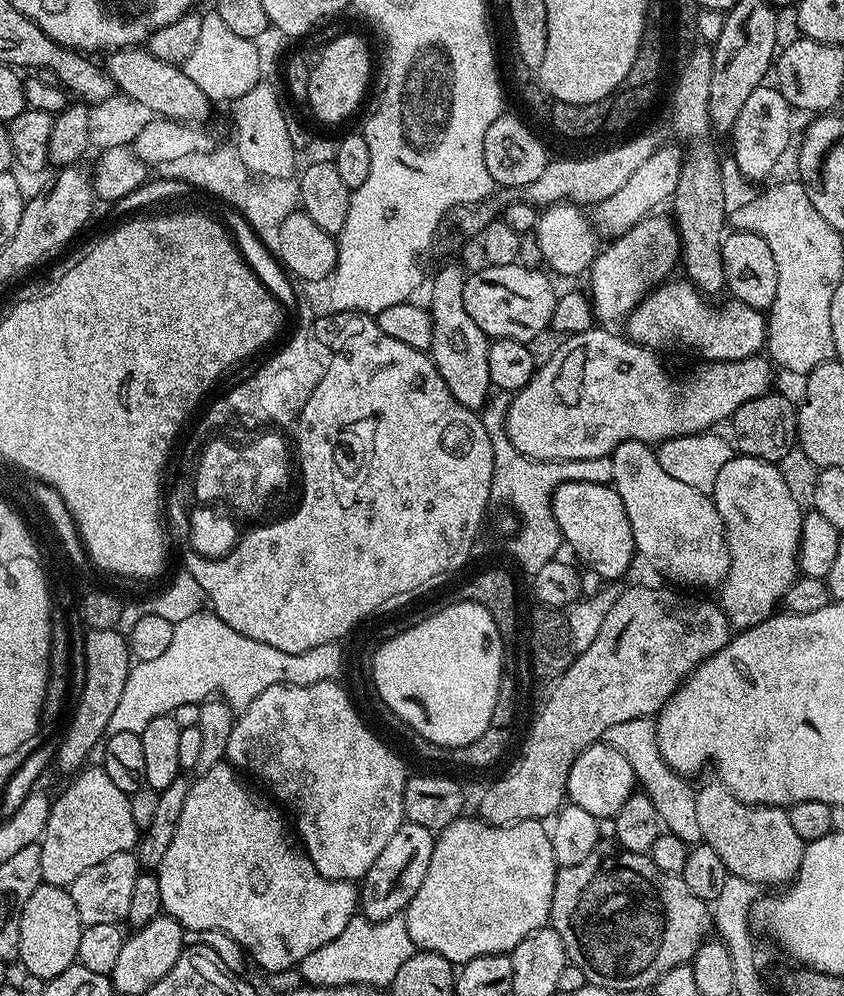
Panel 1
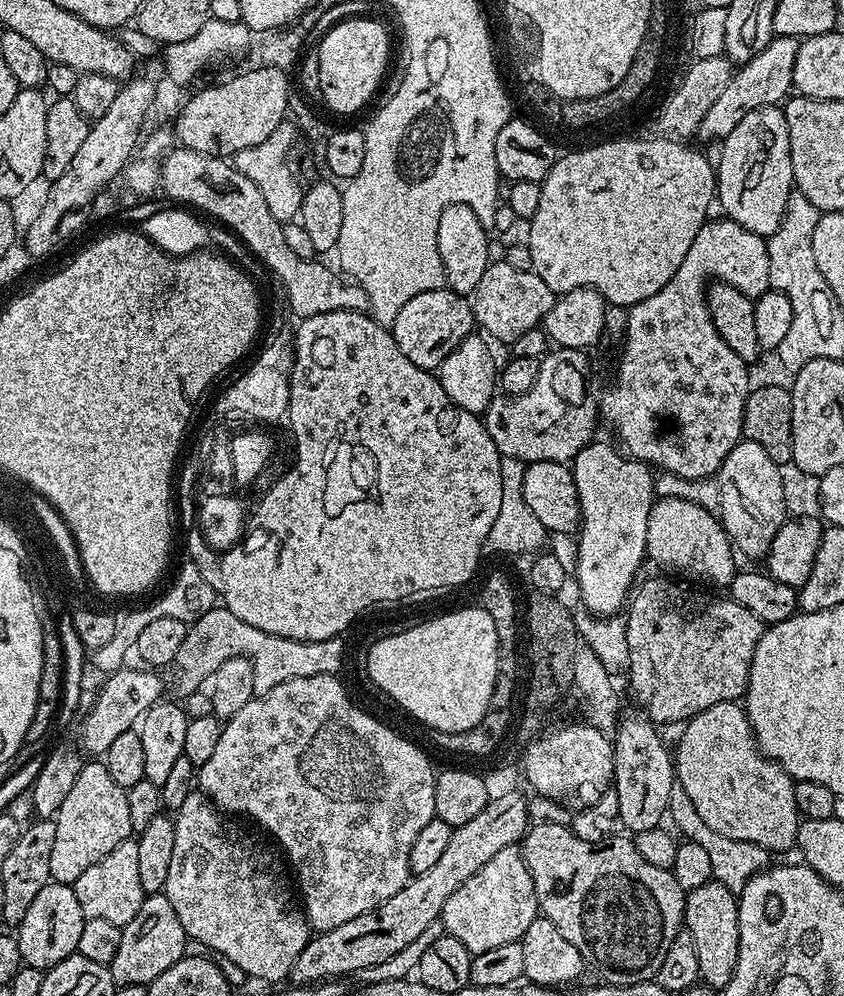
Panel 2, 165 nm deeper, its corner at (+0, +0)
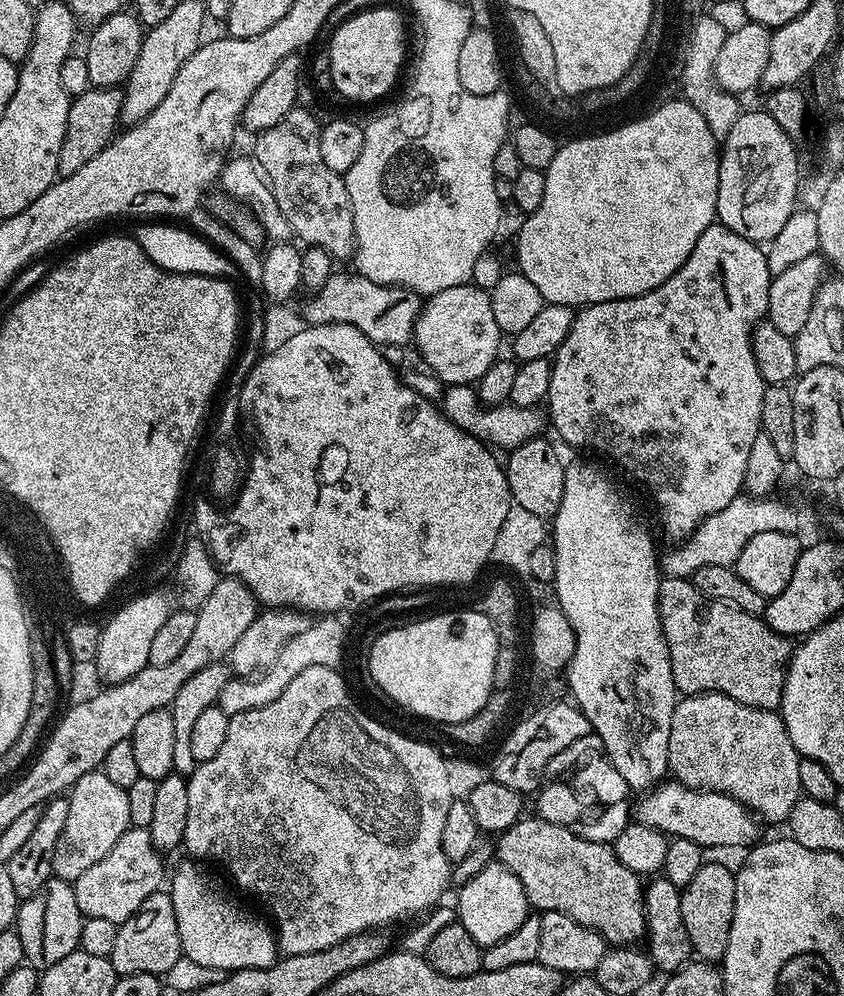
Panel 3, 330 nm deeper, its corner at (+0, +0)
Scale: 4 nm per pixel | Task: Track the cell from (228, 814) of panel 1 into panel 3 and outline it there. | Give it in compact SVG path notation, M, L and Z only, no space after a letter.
M195 863L192 864L182 865L173 874L172 888L170 887L174 914L178 918L178 934L183 955L187 959L189 956L200 968L228 968L224 970L229 973L239 972L241 968L271 968L278 959L278 941L269 921L259 920L254 913L239 908L226 893L215 892L211 882L195 868Z

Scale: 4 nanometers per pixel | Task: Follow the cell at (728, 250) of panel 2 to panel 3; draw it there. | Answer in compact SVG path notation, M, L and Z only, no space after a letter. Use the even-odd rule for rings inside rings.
M713 222L698 238L694 250L690 250L690 258L666 282L662 282L654 290L641 296L631 296L625 300L611 300L601 304L590 304L581 307L573 315L570 334L566 334L566 342L558 346L551 357L552 373L550 374L550 390L546 401L547 419L556 427L556 432L572 448L593 448L604 456L609 456L620 468L625 468L640 484L645 484L652 491L652 496L661 504L660 520L664 523L664 532L672 542L683 542L708 516L718 510L730 506L730 502L741 495L746 474L746 458L750 458L750 446L754 446L754 438L761 435L760 419L762 418L762 394L766 387L762 374L758 374L758 362L754 362L752 341L746 344L672 344L672 320L680 324L680 328L704 328L704 332L724 332L724 336L736 336L736 332L744 332L744 328L752 331L752 327L768 311L768 291L772 285L773 273L768 271L768 258L765 249L757 241L742 238L742 234L734 234L727 226ZM720 368L728 368L728 400L708 400L708 380L712 376L724 376Z

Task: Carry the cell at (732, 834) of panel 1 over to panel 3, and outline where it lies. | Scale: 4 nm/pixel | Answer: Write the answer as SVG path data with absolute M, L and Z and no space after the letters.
M703 692L701 696L684 696L676 701L674 718L670 722L668 771L679 783L685 784L688 788L707 790L712 794L724 792L725 795L732 797L733 800L744 805L749 813L755 814L761 821L769 820L770 823L776 824L780 820L781 823L787 821L790 810L794 810L794 806L802 798L800 783L798 782L798 766L800 765L801 759L800 753L796 751L796 747L790 742L790 736L786 734L783 720L780 719L775 711L767 708L751 708L742 702L734 702L734 698L723 696L720 692Z

